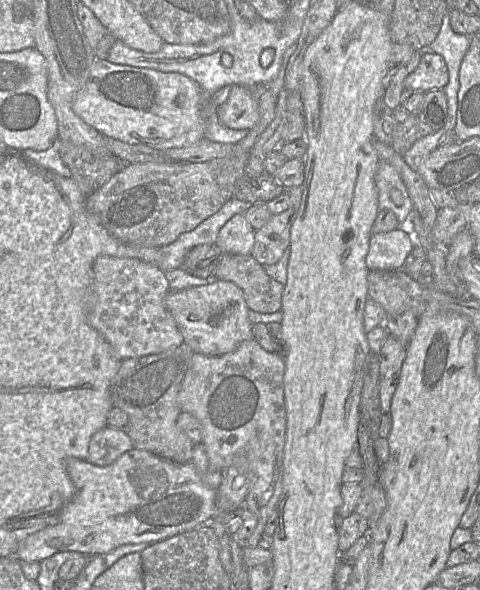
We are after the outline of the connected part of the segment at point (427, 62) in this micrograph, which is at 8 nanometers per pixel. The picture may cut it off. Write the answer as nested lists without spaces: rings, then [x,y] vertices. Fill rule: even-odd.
[[[434,52],[422,54],[418,67],[404,81],[405,90],[427,93],[444,90],[449,82],[449,71],[444,58]]]

